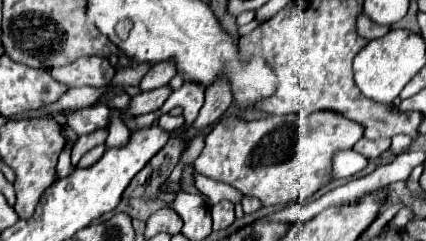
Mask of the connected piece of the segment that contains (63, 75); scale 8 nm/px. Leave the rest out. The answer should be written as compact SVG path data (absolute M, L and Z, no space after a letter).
M80 57L78 61L52 69L56 81L70 87L104 87L112 81L116 69L106 57Z

